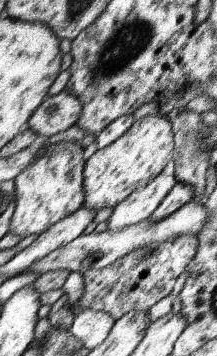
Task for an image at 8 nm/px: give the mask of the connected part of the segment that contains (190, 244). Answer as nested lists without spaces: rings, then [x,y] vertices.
[[[183,235],[164,243],[134,250],[101,270],[86,270],[84,295],[77,305],[71,305],[73,316],[79,309],[92,308],[109,313],[114,321],[131,311],[147,311],[161,298],[170,294],[177,277],[189,267],[196,255],[198,238]]]

